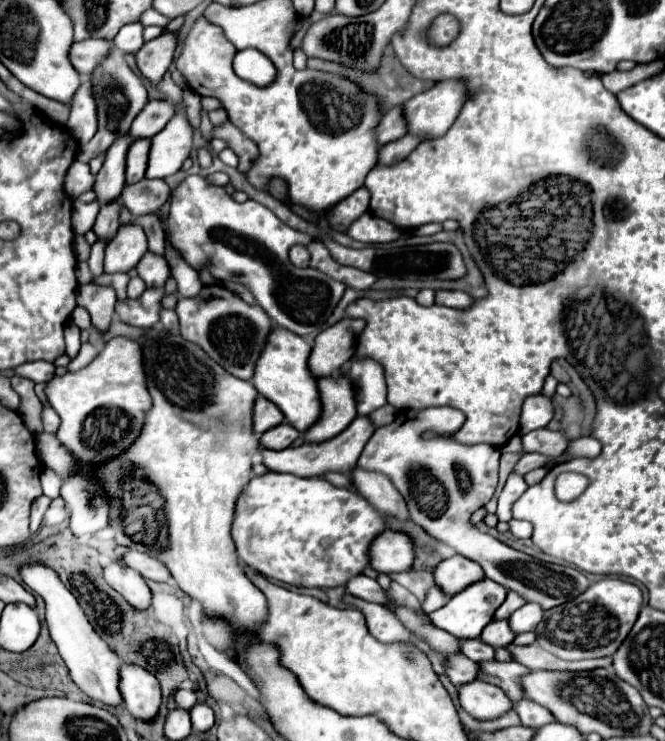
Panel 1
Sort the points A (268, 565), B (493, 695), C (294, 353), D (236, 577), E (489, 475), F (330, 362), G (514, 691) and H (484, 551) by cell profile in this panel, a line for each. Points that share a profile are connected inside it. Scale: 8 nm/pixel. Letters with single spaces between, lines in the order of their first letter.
A
B
C
D
E H
F
G

